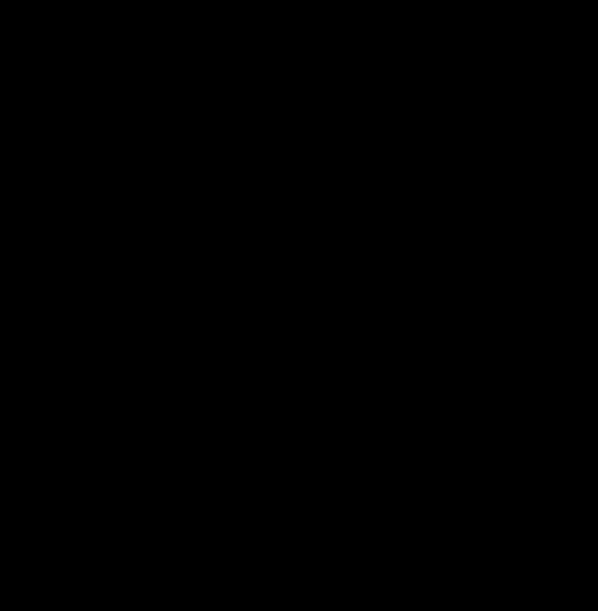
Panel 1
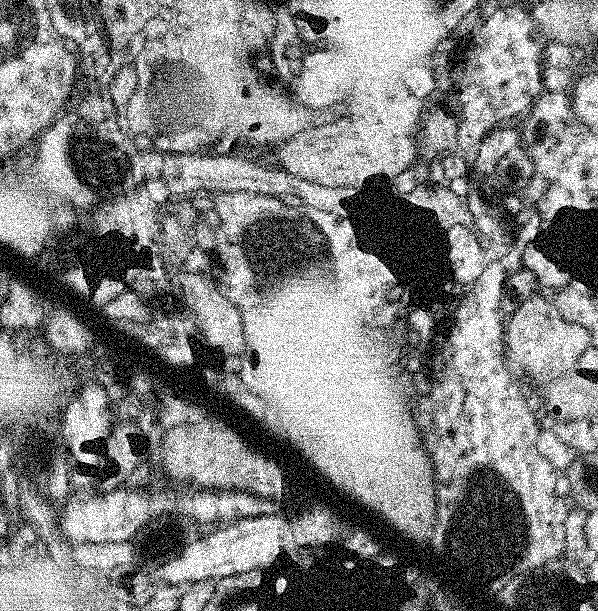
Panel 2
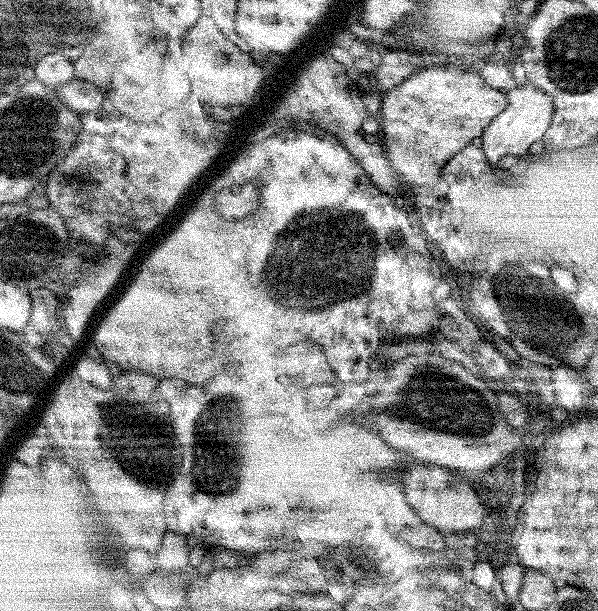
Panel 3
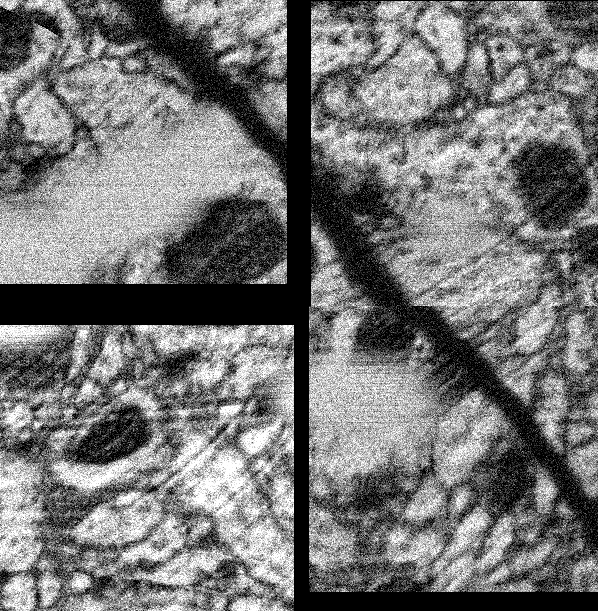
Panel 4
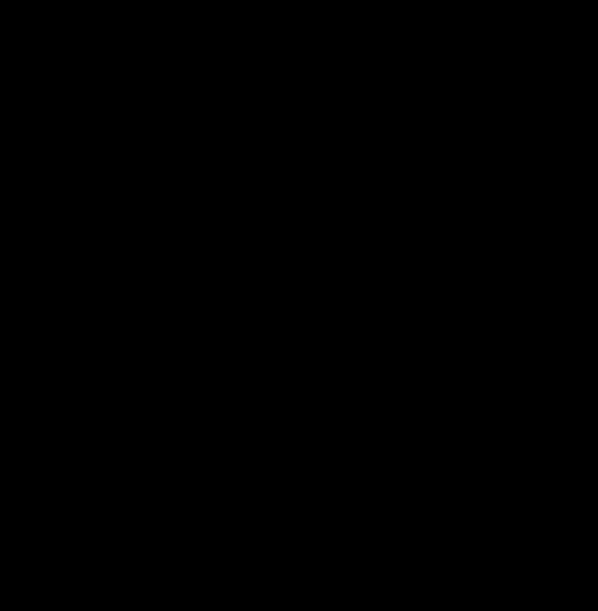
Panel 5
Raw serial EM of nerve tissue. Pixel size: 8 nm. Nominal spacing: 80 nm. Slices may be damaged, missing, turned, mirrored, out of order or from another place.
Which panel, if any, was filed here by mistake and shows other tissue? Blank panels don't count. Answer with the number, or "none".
none

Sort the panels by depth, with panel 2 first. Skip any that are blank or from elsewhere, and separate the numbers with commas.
2, 4, 3

